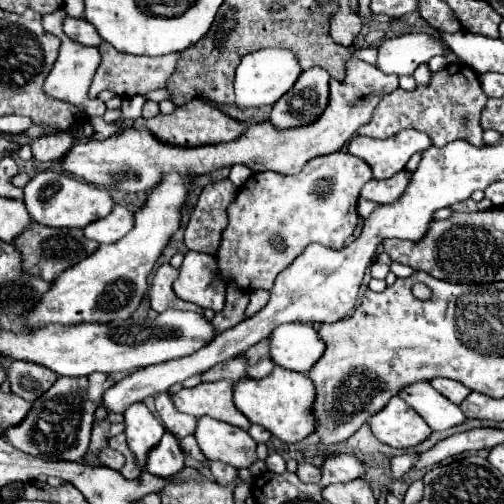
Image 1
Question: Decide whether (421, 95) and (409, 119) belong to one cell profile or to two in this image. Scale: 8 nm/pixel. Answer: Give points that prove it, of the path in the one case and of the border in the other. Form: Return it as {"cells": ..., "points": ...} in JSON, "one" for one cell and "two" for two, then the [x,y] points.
{"cells":"one","points":[[415,107]]}

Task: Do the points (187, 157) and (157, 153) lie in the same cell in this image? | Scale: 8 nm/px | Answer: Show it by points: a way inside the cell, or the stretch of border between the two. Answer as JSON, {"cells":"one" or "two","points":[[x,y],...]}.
{"cells":"one","points":[[172,160]]}

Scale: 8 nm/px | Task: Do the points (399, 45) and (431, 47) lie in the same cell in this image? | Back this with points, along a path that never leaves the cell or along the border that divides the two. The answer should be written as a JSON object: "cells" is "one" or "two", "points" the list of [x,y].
{"cells":"one","points":[[415,48]]}

